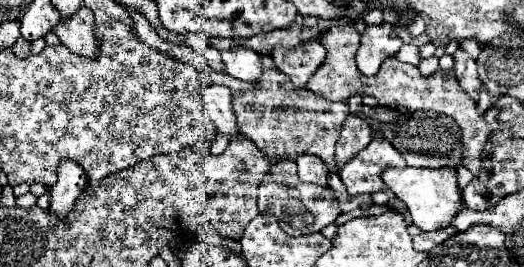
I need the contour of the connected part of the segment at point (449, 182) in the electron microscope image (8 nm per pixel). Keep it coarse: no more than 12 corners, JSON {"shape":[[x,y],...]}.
{"shape":[[386,169],[382,181],[422,231],[464,205],[456,169]]}

